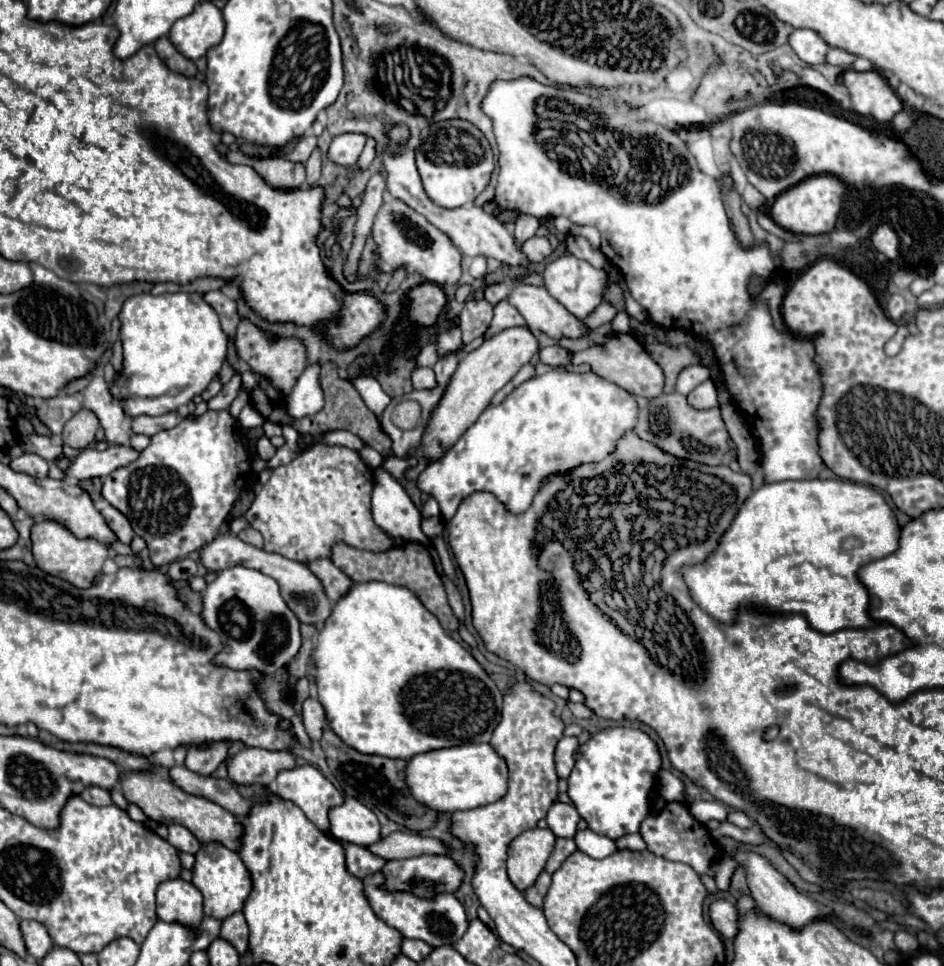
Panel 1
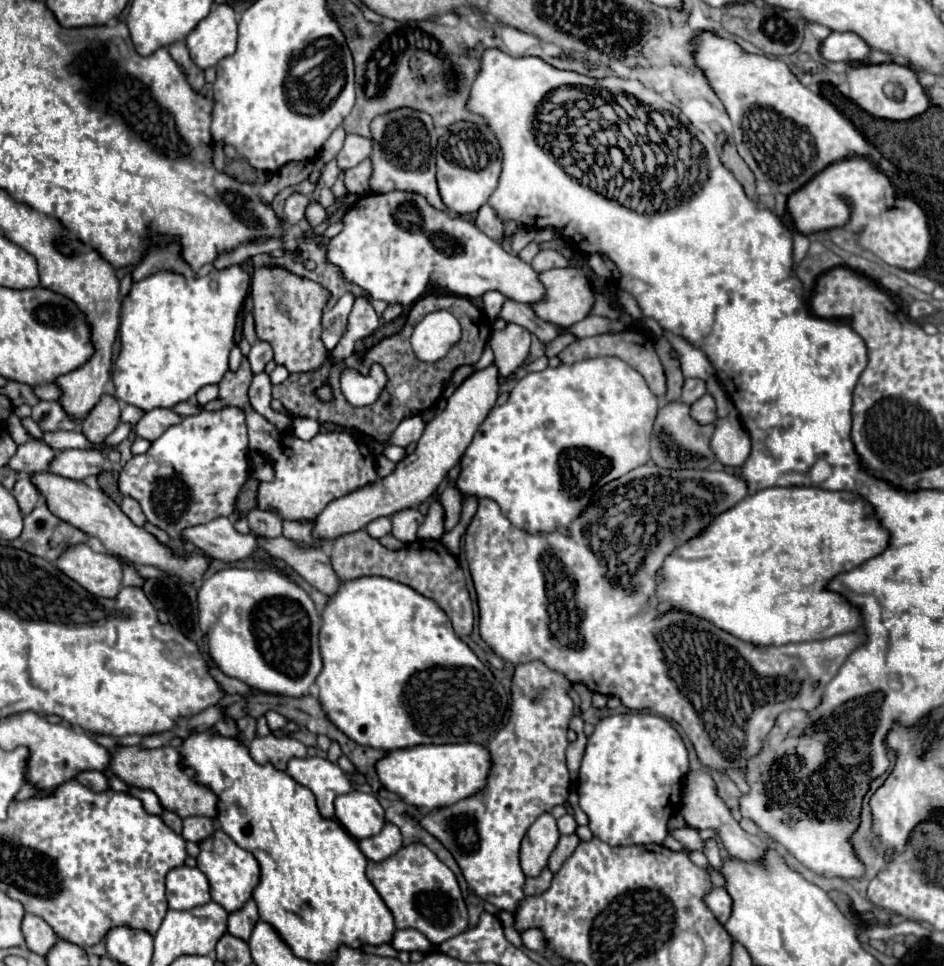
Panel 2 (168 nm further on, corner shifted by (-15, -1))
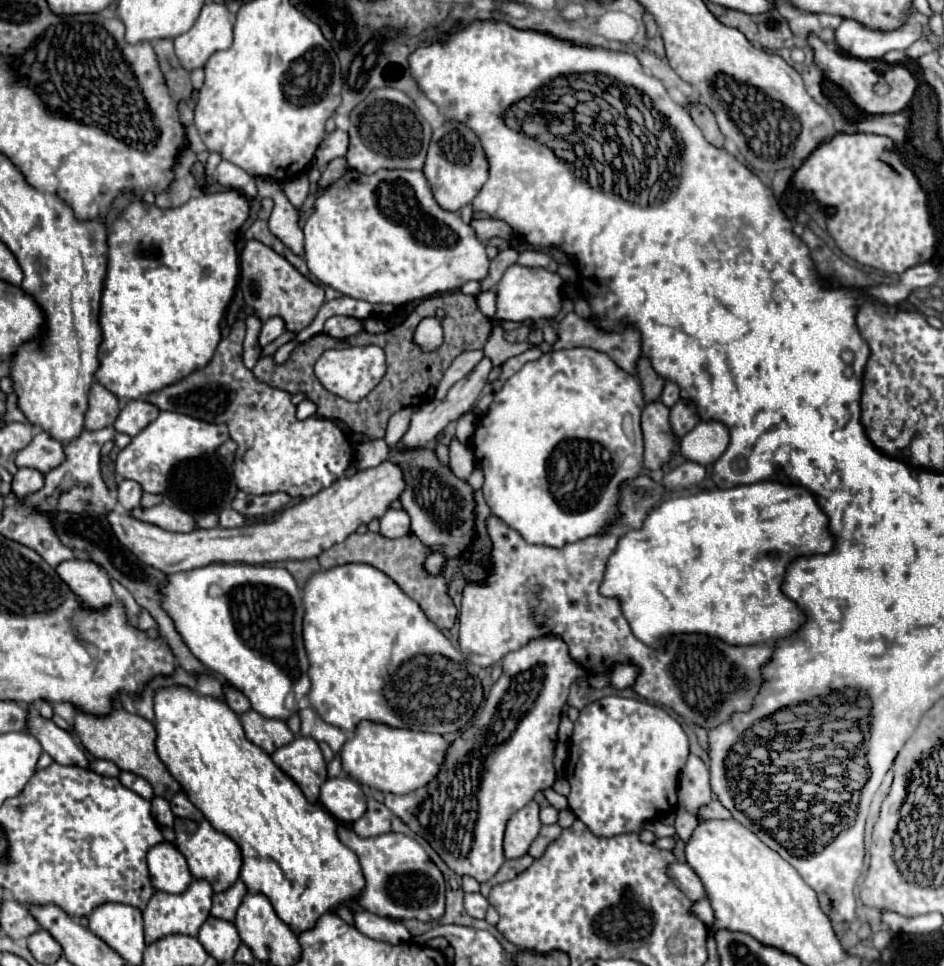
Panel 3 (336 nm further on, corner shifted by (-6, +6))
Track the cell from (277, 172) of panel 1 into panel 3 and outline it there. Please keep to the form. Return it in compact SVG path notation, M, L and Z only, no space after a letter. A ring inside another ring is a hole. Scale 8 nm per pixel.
M262 181L262 183L258 183L258 189L262 191L262 195L274 199L274 211L268 219L268 227L272 231L272 235L276 235L294 255L304 257L304 233L300 227L300 217L314 206L316 199L326 188L310 194L307 203L301 209L296 209L276 185L268 185L266 181Z

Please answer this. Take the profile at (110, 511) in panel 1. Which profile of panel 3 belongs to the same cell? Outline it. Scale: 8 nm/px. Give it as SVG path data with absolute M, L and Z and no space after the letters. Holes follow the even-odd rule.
M124 479L118 485L118 501L122 501L122 507L126 511L134 509L134 505L140 505L140 497L142 497L142 485L132 481L132 479Z

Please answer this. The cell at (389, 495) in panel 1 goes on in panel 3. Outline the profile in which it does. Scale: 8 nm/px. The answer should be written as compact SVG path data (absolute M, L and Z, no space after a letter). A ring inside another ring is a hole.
M388 509L380 517L380 535L394 539L406 533L410 533L410 517L404 509Z

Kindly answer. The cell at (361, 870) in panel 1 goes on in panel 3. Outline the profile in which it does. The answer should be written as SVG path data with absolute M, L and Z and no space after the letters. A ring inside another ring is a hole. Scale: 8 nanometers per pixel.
M368 799L368 809L358 821L354 821L354 831L360 837L376 837L390 831L390 819L392 813L390 809L386 809L384 803Z

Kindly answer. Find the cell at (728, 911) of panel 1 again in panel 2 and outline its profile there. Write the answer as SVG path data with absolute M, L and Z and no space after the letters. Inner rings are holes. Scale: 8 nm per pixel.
M713 888L711 894L705 896L705 902L709 906L709 910L715 914L715 918L725 924L731 916L731 910L733 910L733 900L731 896L727 894L725 888Z

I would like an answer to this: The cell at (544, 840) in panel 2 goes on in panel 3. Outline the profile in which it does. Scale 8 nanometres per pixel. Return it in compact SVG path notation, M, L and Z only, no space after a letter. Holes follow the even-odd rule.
M530 801L522 809L518 809L506 823L504 831L504 857L514 859L528 853L530 843L538 837L542 827L538 819L538 803Z

